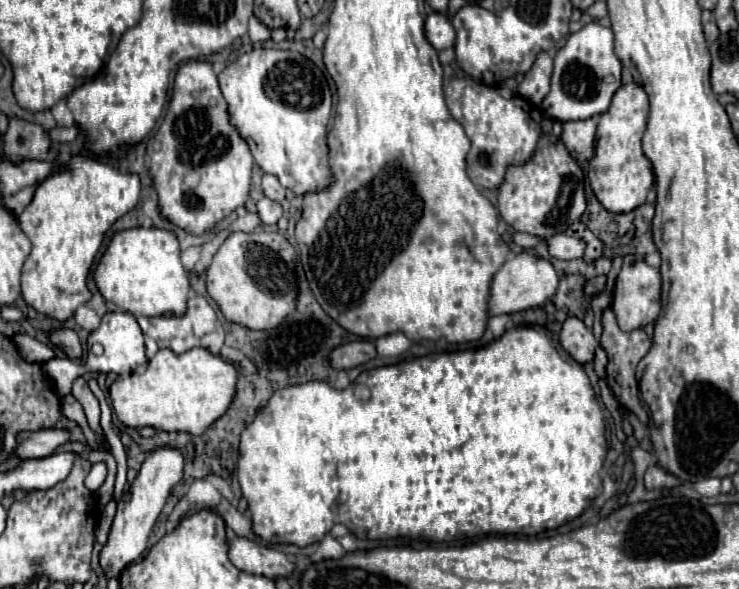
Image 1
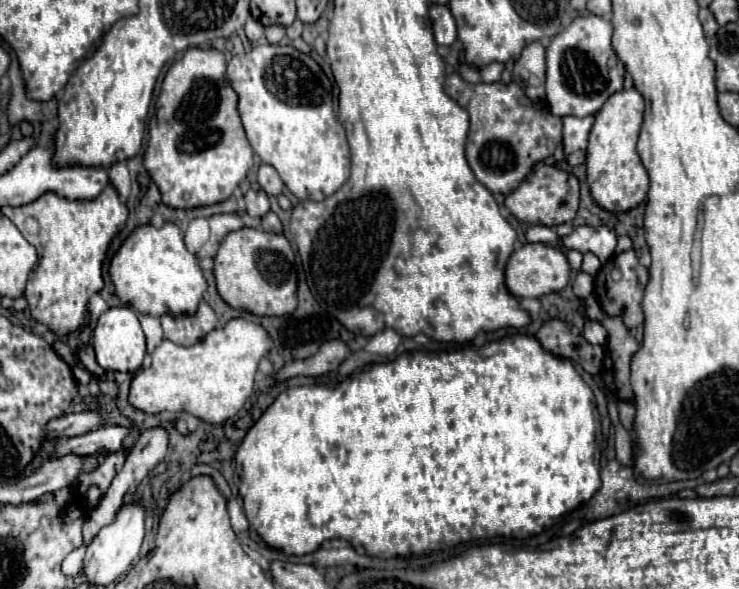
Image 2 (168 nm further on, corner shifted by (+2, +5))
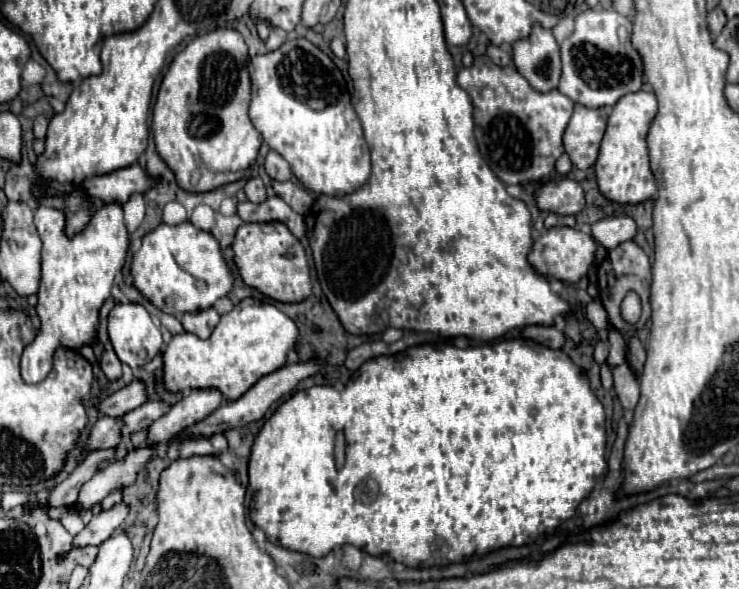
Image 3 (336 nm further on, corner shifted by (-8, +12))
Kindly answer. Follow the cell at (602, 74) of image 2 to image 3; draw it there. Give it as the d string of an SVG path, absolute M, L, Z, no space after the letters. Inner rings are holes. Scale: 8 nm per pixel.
M586 10L576 18L576 28L572 36L568 36L560 50L562 50L562 78L558 90L568 96L572 102L578 102L588 108L604 108L614 106L624 94L638 92L644 80L644 64L640 54L634 50L632 42L632 20L628 16L618 14L616 10Z

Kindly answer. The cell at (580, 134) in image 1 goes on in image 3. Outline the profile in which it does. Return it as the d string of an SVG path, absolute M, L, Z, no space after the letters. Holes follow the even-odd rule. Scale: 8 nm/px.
M582 104L574 106L574 114L562 136L562 144L572 164L580 170L588 170L596 162L606 130L606 120L608 114L604 108L592 110Z

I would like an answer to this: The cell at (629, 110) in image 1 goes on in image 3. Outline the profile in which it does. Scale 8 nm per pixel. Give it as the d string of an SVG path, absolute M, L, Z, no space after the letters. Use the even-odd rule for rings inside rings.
M646 90L626 94L614 106L600 146L600 156L594 164L598 188L608 200L618 204L638 204L646 202L650 196L656 194L656 180L650 170L648 146L646 146L646 134L654 116L656 116L656 96Z

